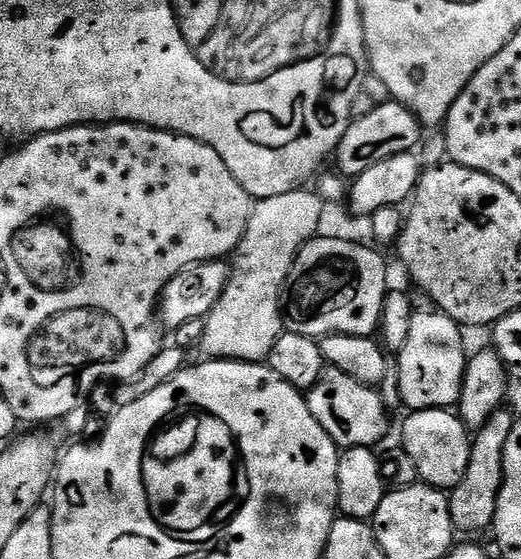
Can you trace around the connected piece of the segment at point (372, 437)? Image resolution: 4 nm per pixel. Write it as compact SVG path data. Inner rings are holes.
M323 368L322 378L308 391L310 410L328 431L335 445L351 449L357 445L377 446L377 441L386 433L386 405L379 390L373 385L365 385L339 369Z

